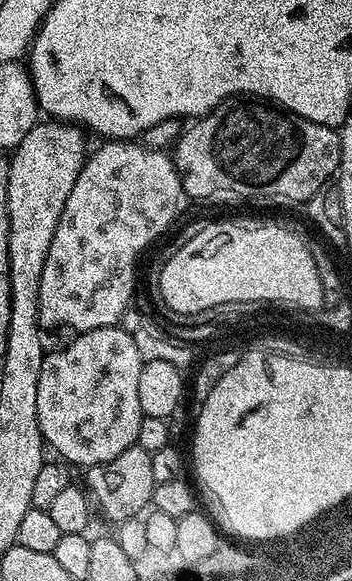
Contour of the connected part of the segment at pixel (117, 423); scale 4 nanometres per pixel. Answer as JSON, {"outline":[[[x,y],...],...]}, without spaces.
{"outline":[[[116,325],[75,333],[74,339],[63,350],[51,349],[40,364],[36,416],[42,441],[59,454],[57,457],[63,463],[71,467],[89,468],[96,464],[108,464],[108,460],[116,460],[124,448],[137,443],[140,420],[144,416],[140,408],[140,372],[143,361],[133,333],[129,329],[122,329],[121,325]]]}

